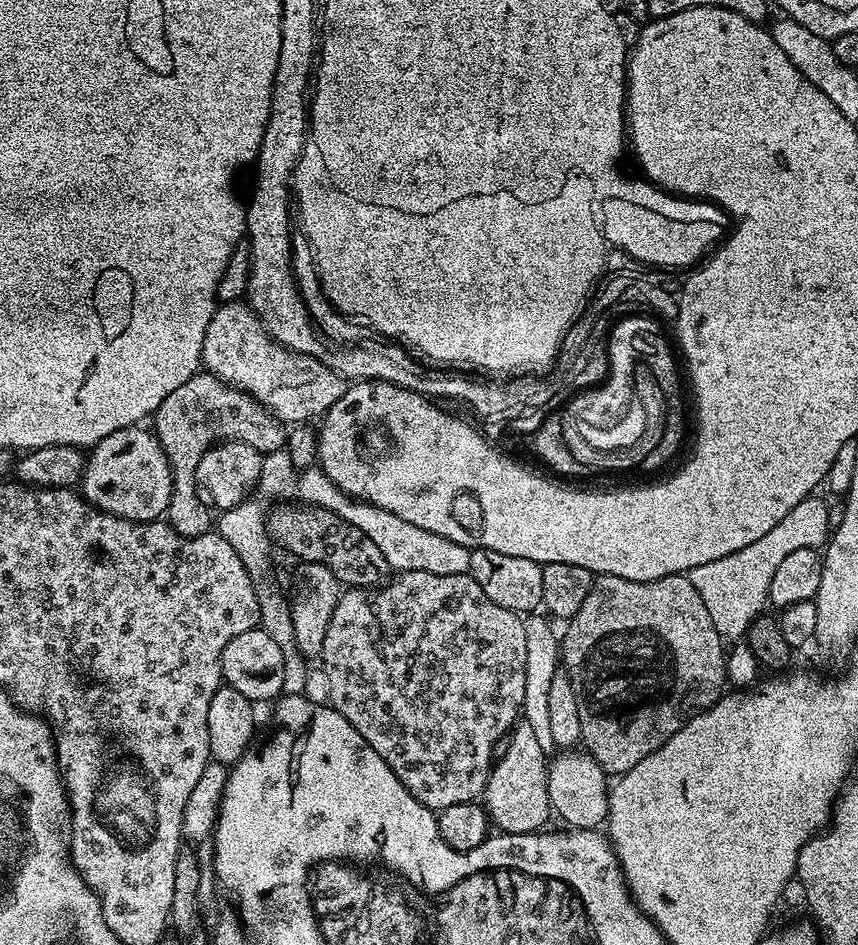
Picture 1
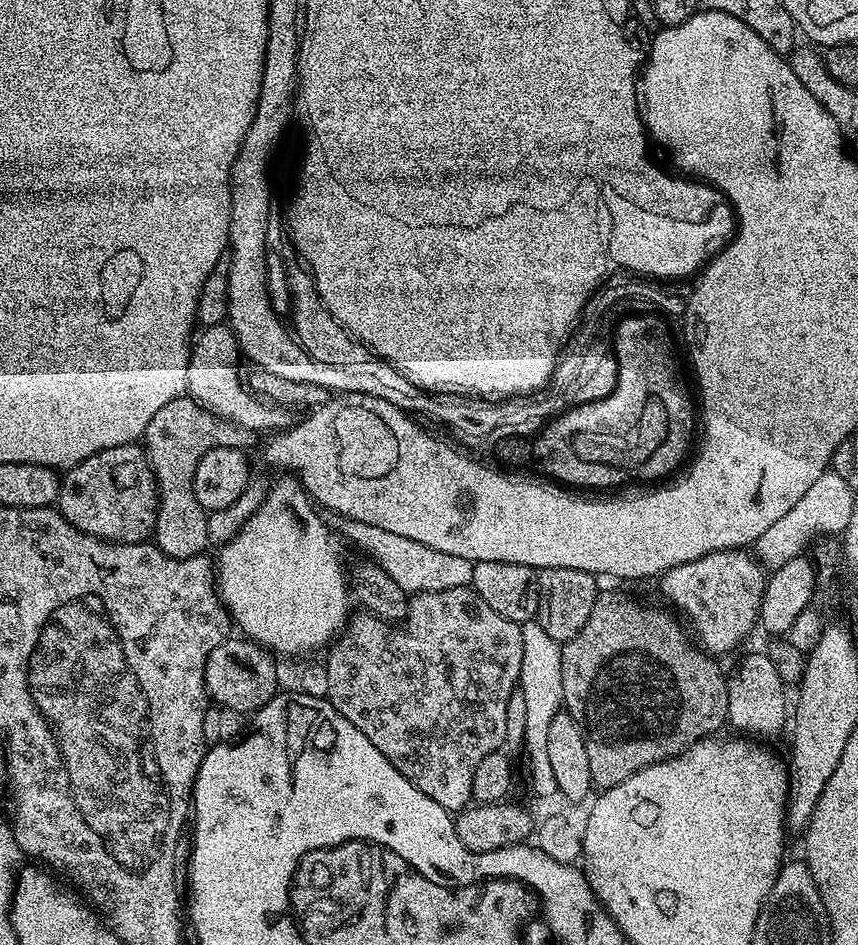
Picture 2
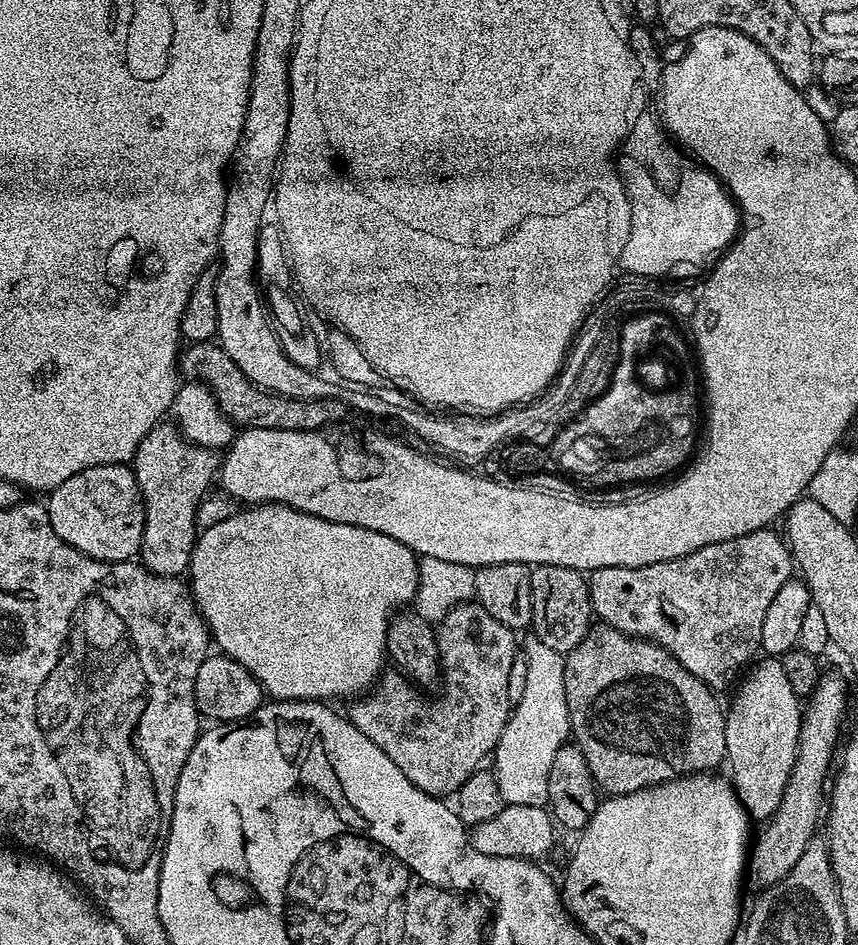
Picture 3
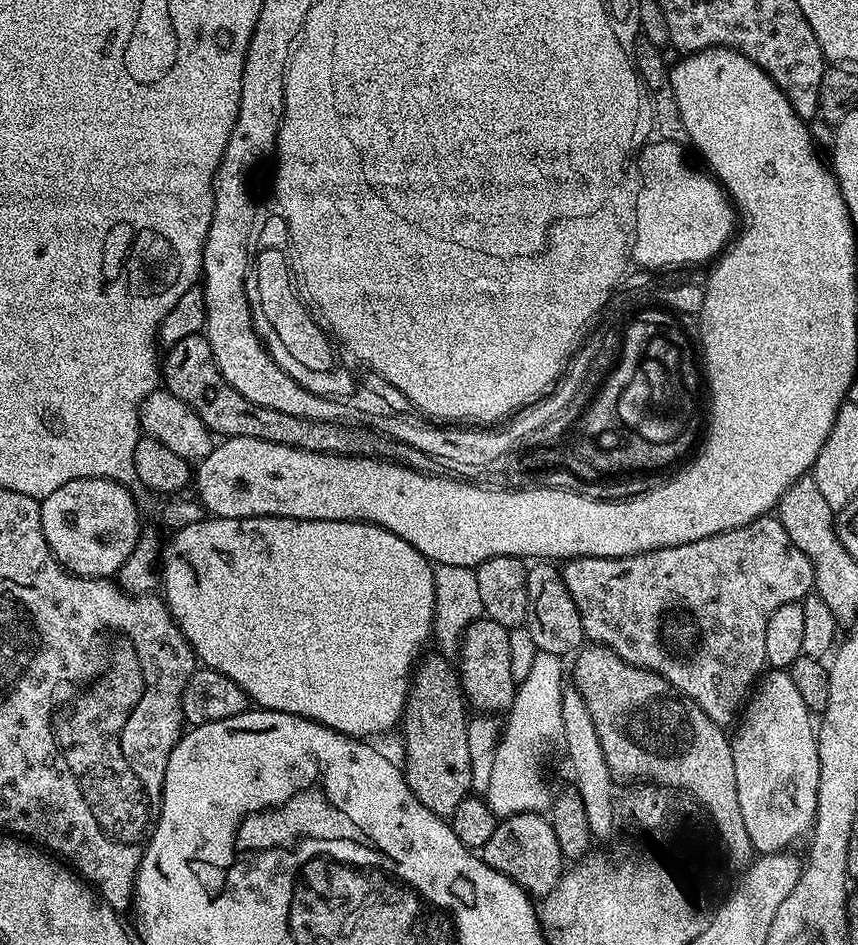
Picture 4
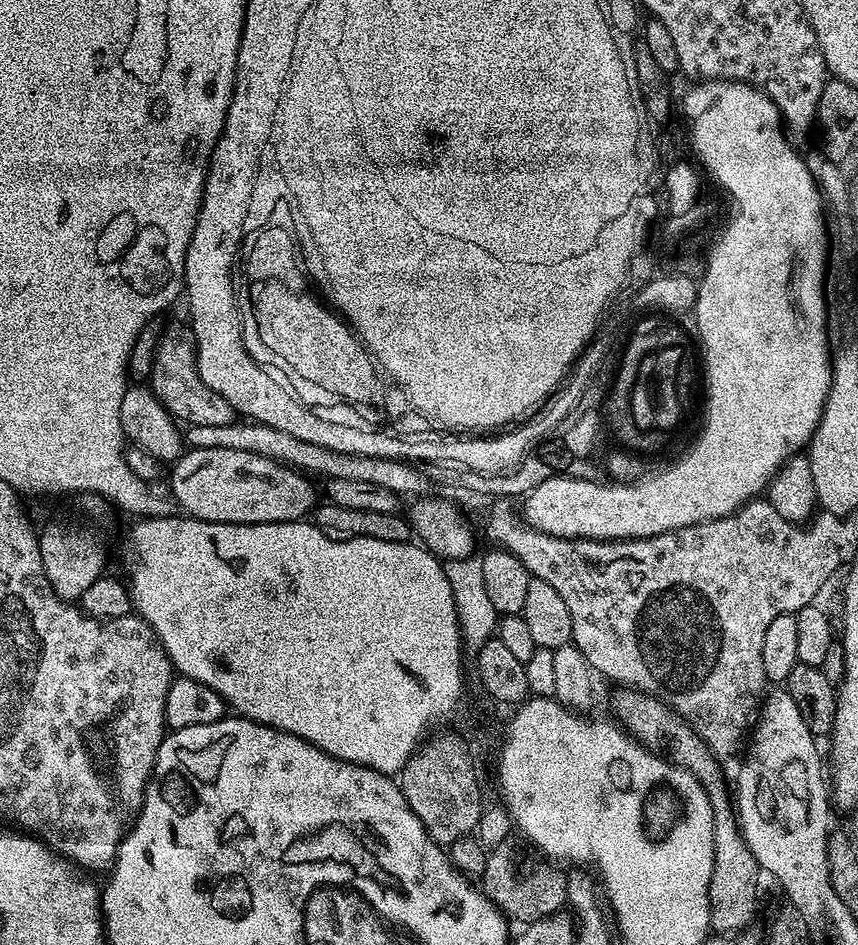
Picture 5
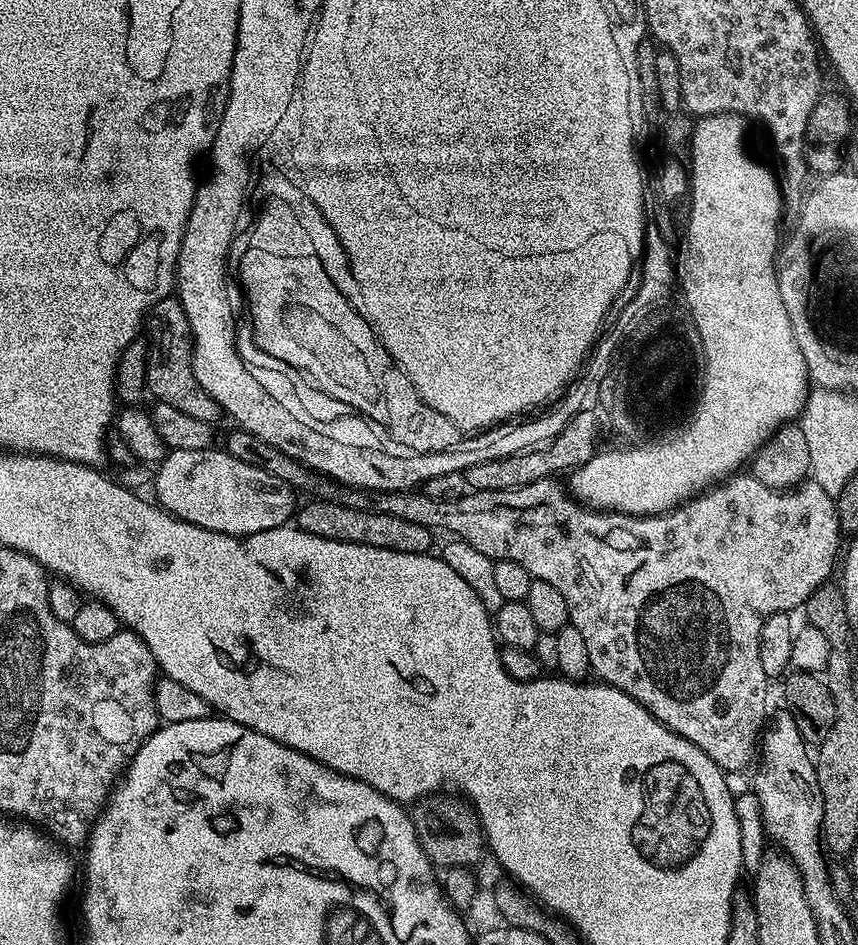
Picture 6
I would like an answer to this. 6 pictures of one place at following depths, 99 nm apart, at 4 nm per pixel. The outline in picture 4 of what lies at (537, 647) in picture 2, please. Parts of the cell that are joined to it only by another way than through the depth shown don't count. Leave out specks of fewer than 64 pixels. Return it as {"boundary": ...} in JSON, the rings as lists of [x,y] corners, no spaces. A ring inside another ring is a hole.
{"boundary":[[[537,651],[530,674],[526,674],[526,678],[516,685],[516,697],[506,713],[508,721],[505,719],[502,724],[498,750],[494,754],[494,770],[486,793],[490,810],[498,818],[517,816],[523,812],[544,814],[551,809],[554,798],[552,794],[548,794],[548,788],[544,785],[544,768],[540,763],[543,762],[552,740],[559,741],[563,734],[562,698],[566,687],[566,664],[564,663],[565,661],[559,656]]]}

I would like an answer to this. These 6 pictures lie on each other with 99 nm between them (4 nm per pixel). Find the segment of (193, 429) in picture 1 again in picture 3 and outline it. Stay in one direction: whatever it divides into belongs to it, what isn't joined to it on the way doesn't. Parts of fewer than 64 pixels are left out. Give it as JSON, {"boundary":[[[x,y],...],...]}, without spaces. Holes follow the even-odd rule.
{"boundary":[[[161,422],[155,424],[138,442],[138,450],[130,461],[130,467],[140,487],[144,499],[144,533],[140,543],[139,559],[144,567],[159,576],[183,577],[188,570],[188,563],[192,561],[192,552],[196,549],[198,527],[198,513],[201,511],[203,488],[214,480],[214,464],[208,459],[214,456],[213,449],[203,448],[202,445],[189,443],[181,435],[175,423]]]}

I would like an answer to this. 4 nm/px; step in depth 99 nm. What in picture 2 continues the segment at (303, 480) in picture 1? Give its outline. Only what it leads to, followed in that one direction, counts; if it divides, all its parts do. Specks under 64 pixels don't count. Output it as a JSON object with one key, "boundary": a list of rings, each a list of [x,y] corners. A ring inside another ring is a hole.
{"boundary":[[[325,511],[322,519],[345,541],[353,540],[368,555],[365,557],[371,558],[380,565],[382,570],[386,570],[386,574],[390,574],[390,578],[394,578],[394,582],[398,582],[398,586],[404,592],[409,594],[441,592],[442,590],[467,588],[471,585],[473,561],[458,558],[458,554],[446,554],[442,550],[422,546],[420,542],[402,538],[398,534],[390,534],[388,530],[378,530],[357,520],[347,520],[345,516],[337,516],[335,512]]]}

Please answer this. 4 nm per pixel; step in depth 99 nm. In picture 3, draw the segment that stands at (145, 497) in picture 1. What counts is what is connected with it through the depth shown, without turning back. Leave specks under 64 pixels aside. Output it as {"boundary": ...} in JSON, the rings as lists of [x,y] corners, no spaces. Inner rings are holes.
{"boundary":[[[128,464],[90,466],[74,478],[66,478],[62,486],[52,489],[46,496],[50,526],[74,550],[95,560],[133,559],[140,551],[144,533],[144,499],[136,475]]]}

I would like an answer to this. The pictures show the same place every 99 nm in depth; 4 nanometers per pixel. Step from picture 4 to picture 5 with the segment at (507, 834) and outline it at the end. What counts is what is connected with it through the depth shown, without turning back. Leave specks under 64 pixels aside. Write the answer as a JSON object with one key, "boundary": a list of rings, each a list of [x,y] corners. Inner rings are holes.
{"boundary":[[[512,842],[500,844],[488,852],[482,890],[512,922],[547,920],[549,916],[557,915],[568,904],[565,873],[555,863],[532,856],[527,856],[522,849],[515,848]]]}

